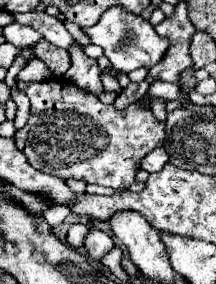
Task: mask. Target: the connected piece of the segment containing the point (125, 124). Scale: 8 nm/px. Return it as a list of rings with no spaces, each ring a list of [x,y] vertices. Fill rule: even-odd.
[[[66,80],[20,82],[30,98],[30,120],[16,132],[16,146],[26,154],[30,166],[40,172],[66,178],[78,178],[88,184],[128,188],[134,182],[140,160],[164,144],[164,124],[156,122],[150,108],[130,104],[124,112],[106,106],[92,96],[68,84]]]

